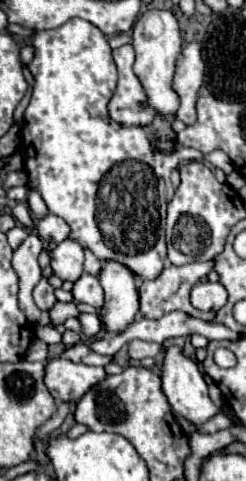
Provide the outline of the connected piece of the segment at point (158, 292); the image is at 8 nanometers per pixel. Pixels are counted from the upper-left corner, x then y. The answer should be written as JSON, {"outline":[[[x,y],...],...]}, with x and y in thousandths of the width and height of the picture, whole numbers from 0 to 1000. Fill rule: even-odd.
{"outline":[[[841,541],[841,545],[776,545],[776,549],[752,549],[752,553],[703,553],[703,549],[679,549],[663,557],[663,565],[630,578],[630,582],[598,582],[573,590],[565,599],[565,620],[573,620],[573,657],[589,661],[654,661],[663,653],[679,649],[703,649],[703,644],[736,644],[736,649],[760,649],[780,659],[809,661],[829,667],[870,665],[878,649],[821,649],[789,640],[768,628],[768,607],[785,599],[793,586],[841,578],[841,570],[866,561],[874,545],[866,541]]]}

